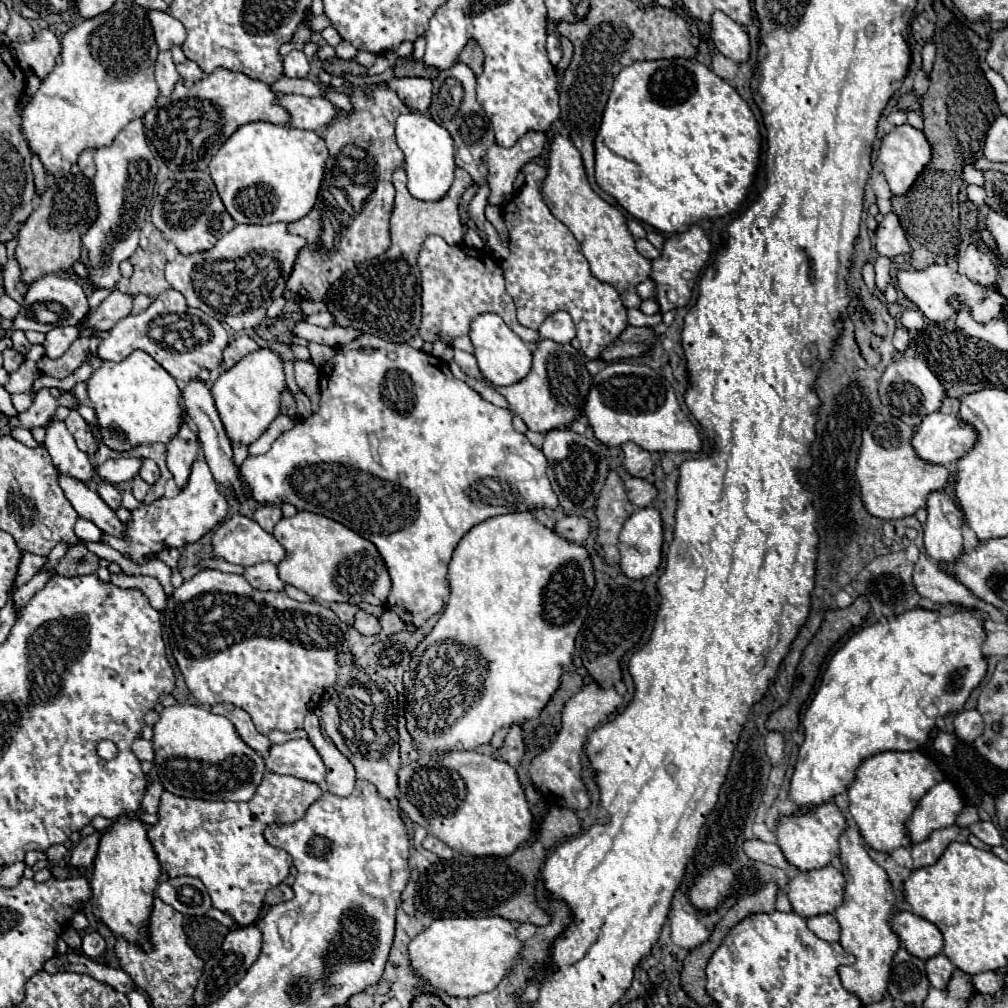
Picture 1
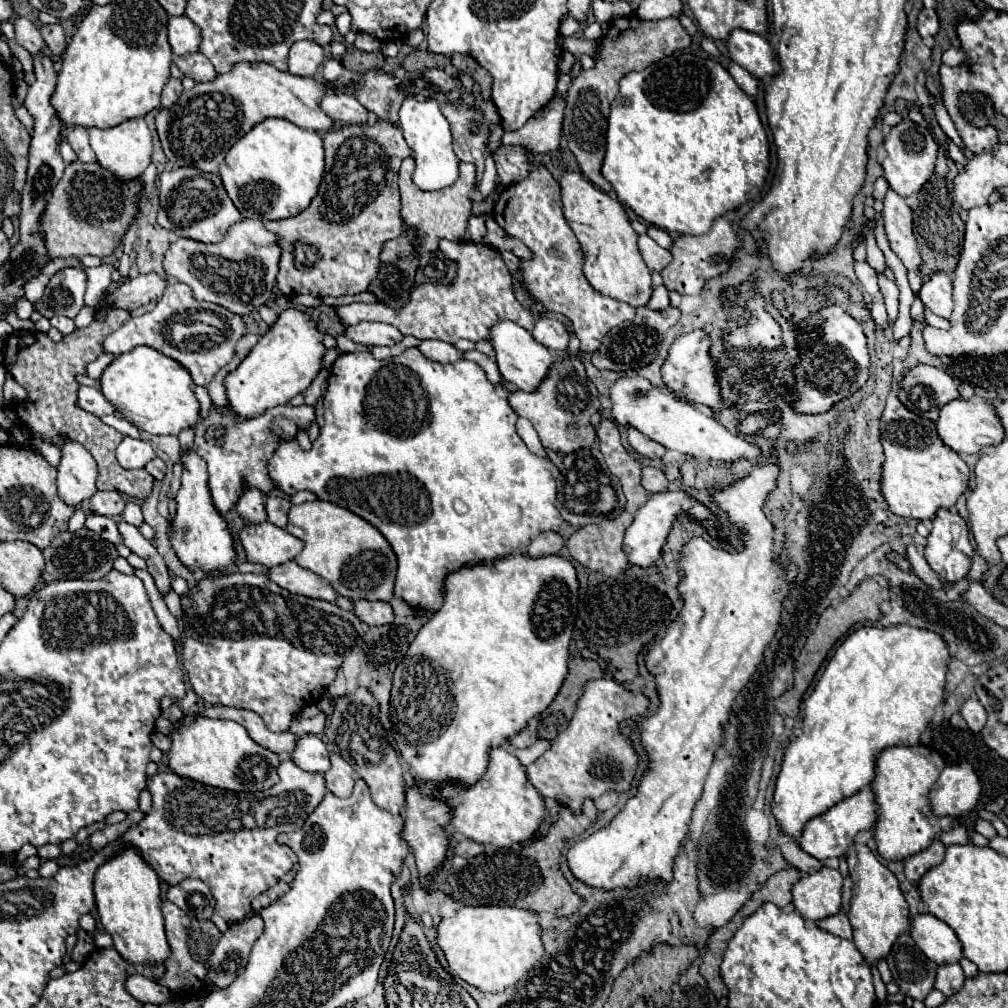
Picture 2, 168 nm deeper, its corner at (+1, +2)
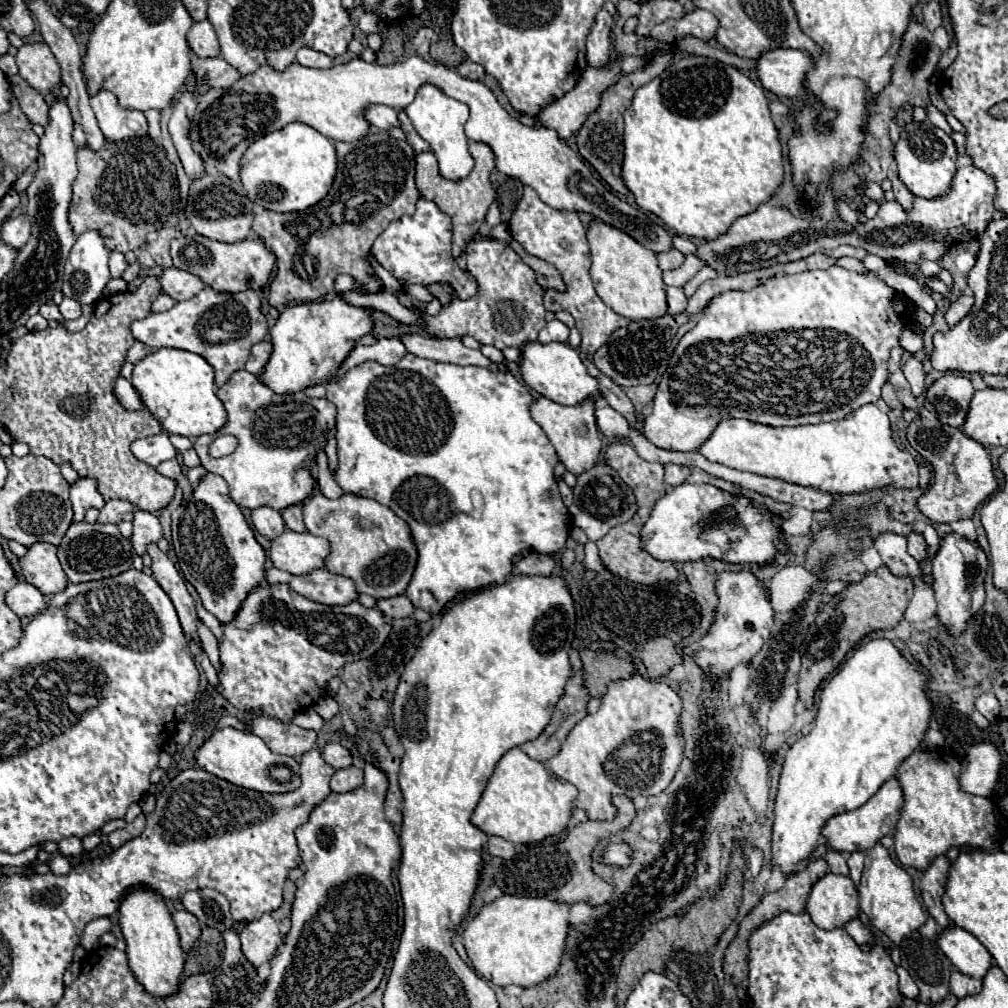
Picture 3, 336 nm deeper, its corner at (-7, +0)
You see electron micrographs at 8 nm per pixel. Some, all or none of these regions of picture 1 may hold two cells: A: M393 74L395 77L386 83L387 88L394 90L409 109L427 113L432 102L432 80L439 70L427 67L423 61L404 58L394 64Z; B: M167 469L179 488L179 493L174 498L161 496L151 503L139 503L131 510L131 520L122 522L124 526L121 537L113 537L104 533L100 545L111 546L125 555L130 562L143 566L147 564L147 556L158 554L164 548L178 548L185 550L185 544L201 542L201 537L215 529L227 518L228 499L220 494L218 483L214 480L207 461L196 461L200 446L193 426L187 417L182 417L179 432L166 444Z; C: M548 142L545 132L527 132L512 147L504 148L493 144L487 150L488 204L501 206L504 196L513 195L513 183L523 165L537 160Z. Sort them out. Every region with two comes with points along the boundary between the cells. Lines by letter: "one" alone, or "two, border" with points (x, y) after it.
A: two, border (395, 77), (418, 76), (428, 77), (431, 80)
B: two, border (195, 461), (191, 464), (187, 481), (180, 489)
C: one

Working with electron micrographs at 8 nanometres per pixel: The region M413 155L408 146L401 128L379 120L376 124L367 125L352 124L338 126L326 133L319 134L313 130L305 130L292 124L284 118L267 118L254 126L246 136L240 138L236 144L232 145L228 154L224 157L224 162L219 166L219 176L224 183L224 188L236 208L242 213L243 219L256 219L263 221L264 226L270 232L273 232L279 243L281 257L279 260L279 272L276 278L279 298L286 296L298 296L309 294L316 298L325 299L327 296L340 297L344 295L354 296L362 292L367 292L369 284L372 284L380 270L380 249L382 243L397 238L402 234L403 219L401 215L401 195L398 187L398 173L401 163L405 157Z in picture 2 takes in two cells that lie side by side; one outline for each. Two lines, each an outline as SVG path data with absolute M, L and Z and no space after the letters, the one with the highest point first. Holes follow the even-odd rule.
M267 118L254 126L246 136L232 145L224 162L219 166L219 176L224 188L243 219L260 221L282 220L303 212L315 198L325 171L325 150L322 134L305 130L284 118Z
M379 120L376 124L338 126L322 134L325 150L325 171L318 192L303 212L291 218L263 221L279 243L281 257L276 278L279 298L309 294L325 299L327 296L354 296L367 292L380 270L382 243L402 234L401 195L398 173L405 157L413 155L401 128Z

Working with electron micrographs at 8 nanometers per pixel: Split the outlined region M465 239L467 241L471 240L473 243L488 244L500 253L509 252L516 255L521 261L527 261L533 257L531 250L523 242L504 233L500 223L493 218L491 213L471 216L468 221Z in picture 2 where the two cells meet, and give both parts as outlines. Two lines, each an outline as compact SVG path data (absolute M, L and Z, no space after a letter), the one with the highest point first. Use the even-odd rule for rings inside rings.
M480 214L479 216L471 216L468 221L468 227L466 230L465 239L467 241L471 240L473 243L481 242L481 238L487 233L487 221L492 214Z
M493 216L489 217L486 227L487 233L481 238L482 243L492 246L500 253L509 252L514 254L521 261L527 261L533 257L531 250L523 242L504 233L500 223Z

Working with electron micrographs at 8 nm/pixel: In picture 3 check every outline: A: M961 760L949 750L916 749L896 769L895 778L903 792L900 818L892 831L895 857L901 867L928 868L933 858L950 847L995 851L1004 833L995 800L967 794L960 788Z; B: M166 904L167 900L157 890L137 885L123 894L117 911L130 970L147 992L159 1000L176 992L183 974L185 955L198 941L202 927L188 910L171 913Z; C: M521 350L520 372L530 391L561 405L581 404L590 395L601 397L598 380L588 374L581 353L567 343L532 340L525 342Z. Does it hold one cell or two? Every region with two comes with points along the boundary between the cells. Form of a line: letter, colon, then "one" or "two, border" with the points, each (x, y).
A: one
B: two, border (171, 913), (181, 950), (185, 954)
C: one

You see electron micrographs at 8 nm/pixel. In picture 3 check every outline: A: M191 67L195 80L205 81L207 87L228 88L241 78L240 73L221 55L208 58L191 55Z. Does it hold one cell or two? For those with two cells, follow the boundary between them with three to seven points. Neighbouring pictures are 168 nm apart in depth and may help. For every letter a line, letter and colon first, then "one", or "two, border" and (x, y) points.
A: one

